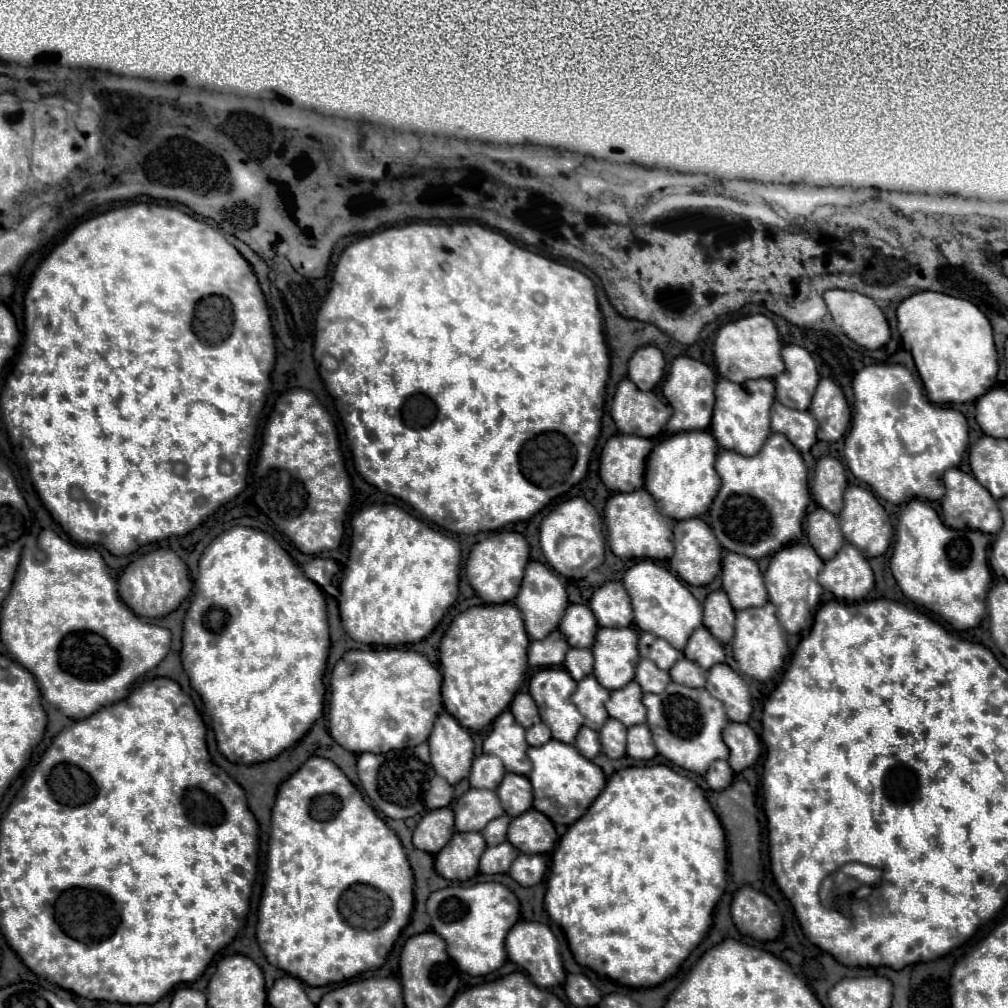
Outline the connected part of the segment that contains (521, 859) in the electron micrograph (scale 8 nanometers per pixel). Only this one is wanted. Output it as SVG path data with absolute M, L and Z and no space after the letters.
M519 854L509 874L521 886L535 886L543 880L545 870L547 870L547 864L541 854Z

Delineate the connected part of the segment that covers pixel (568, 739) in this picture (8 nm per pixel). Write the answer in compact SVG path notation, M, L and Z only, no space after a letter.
M543 668L529 682L529 694L537 702L541 720L549 726L553 738L559 742L565 742L565 744L573 744L577 730L583 726L581 712L577 710L577 706L573 702L569 702L575 688L577 688L577 682L573 682L573 678L569 678L569 674L565 674L565 668Z

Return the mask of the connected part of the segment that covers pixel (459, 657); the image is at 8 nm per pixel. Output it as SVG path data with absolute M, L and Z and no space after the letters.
M513 604L475 606L461 612L449 626L439 646L443 686L441 696L447 712L469 730L481 730L509 708L523 684L527 670L529 636L523 616Z

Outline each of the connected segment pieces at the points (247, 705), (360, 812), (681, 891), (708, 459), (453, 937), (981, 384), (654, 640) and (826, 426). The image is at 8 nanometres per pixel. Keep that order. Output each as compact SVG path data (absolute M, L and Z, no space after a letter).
M247 526L223 532L205 548L193 591L183 626L181 662L211 718L219 752L235 764L273 760L297 744L323 712L323 672L329 656L325 596L273 536Z
M319 756L309 758L297 774L289 776L279 792L277 800L273 806L273 816L271 816L271 836L277 840L269 840L269 854L267 854L267 882L261 894L261 904L259 904L259 922L257 922L257 942L261 950L265 952L269 964L285 970L287 974L301 978L307 986L327 986L333 982L343 982L349 980L361 972L381 968L387 960L387 954L391 952L395 940L399 938L402 930L409 924L414 909L414 874L411 869L405 848L397 834L375 814L375 810L363 800L359 790L351 784L351 780L331 762Z
M663 764L623 768L611 776L605 790L593 800L589 810L575 824L571 824L567 828L567 832L561 836L559 846L553 854L553 868L551 868L551 874L547 880L545 908L551 916L551 920L565 930L567 940L569 940L569 948L571 948L577 964L587 966L601 976L609 976L611 980L617 980L623 986L649 988L649 986L661 984L669 976L673 976L677 972L677 968L683 964L683 960L705 938L705 934L713 922L715 906L725 890L725 884L727 884L725 868L727 868L727 846L725 846L723 826L721 826L719 818L715 816L713 808L709 806L707 798L703 796L703 790L693 780L673 772L669 766L663 766Z
M693 430L693 432L679 432L673 436L663 438L647 460L645 472L645 490L653 494L663 516L673 520L685 520L703 516L717 490L721 488L721 478L715 472L715 456L717 456L717 442L711 432L707 430Z
M479 882L473 886L449 886L431 892L427 898L427 912L431 926L447 942L449 956L457 962L459 970L471 976L485 976L503 966L505 934L519 920L517 896L499 882Z
M917 292L896 311L903 348L911 352L927 398L935 404L975 402L995 386L999 364L987 316L971 302L941 292Z
M643 632L639 638L639 654L641 658L653 660L657 666L661 666L661 670L669 670L683 656L683 652L669 646L669 642L647 632Z
M821 378L809 410L819 422L819 440L837 442L847 432L851 410L843 396L843 390L831 378Z

